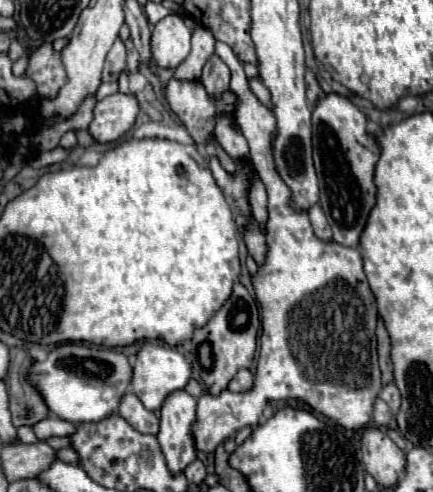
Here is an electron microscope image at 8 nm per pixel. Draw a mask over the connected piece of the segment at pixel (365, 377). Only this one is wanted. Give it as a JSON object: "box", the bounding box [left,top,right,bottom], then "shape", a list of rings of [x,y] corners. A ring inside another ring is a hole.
{"box":[195,41,381,453],"shape":[[[215,41],[215,53],[227,63],[231,69],[231,89],[239,97],[237,107],[237,123],[249,141],[251,159],[261,181],[267,187],[267,221],[265,221],[265,239],[267,239],[267,255],[263,265],[259,265],[257,273],[251,277],[257,301],[261,305],[261,337],[259,337],[259,359],[257,373],[251,391],[233,393],[229,389],[219,395],[205,393],[199,399],[197,423],[195,423],[195,443],[197,451],[213,453],[219,443],[229,439],[243,427],[255,427],[259,417],[269,401],[285,401],[299,399],[307,403],[313,411],[325,415],[327,419],[343,425],[345,429],[361,429],[367,427],[373,413],[373,399],[377,399],[381,391],[381,371],[377,365],[377,339],[375,339],[375,323],[377,323],[377,305],[373,293],[369,289],[365,271],[363,271],[363,255],[359,249],[339,245],[335,241],[323,241],[313,233],[307,211],[293,211],[289,207],[289,187],[277,175],[273,155],[271,155],[271,133],[277,127],[273,113],[251,93],[247,75],[243,65],[231,51],[227,43]]]}

